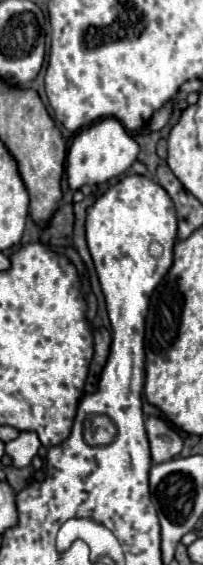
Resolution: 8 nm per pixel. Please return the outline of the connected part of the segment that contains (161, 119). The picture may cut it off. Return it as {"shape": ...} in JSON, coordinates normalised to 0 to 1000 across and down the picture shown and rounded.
{"shape":[[[833,179],[833,186],[813,186],[813,193],[793,193],[793,200],[754,204],[754,214],[734,214],[744,232],[793,232],[823,221],[823,214],[842,207],[842,189],[852,189],[852,179]]]}

